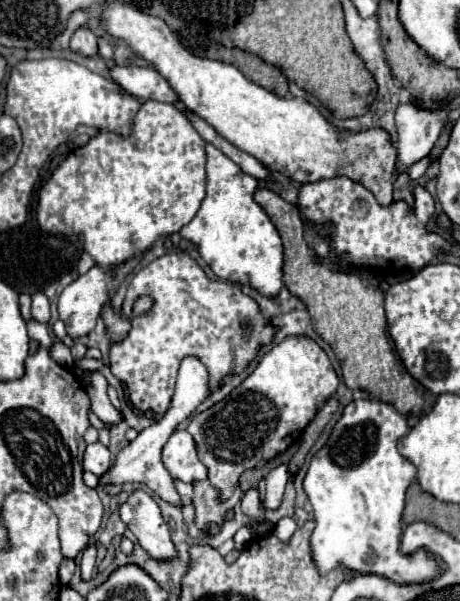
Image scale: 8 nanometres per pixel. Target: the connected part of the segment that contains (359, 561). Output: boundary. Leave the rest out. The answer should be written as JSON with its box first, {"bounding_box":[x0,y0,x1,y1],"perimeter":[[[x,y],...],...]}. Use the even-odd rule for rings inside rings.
{"bounding_box":[303,399,443,583],"perimeter":[[[353,399],[345,405],[329,441],[313,455],[303,489],[315,513],[311,549],[319,573],[343,565],[357,573],[383,575],[395,583],[425,583],[443,571],[443,565],[427,551],[405,555],[399,549],[405,491],[417,479],[415,465],[397,449],[397,441],[407,431],[411,431],[407,417],[393,405]]]}

